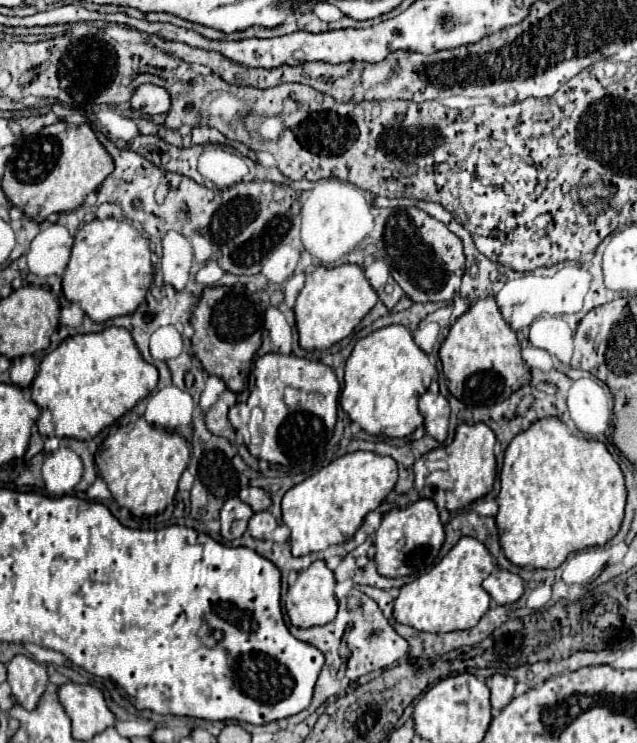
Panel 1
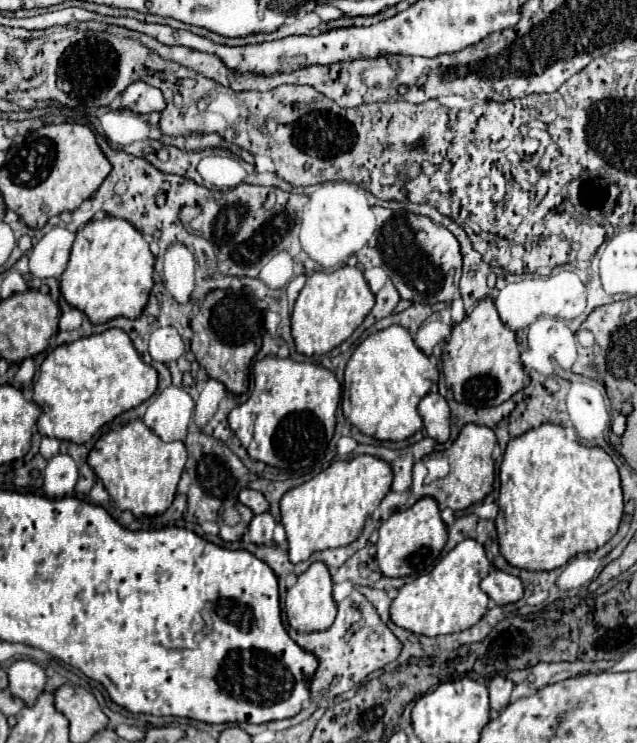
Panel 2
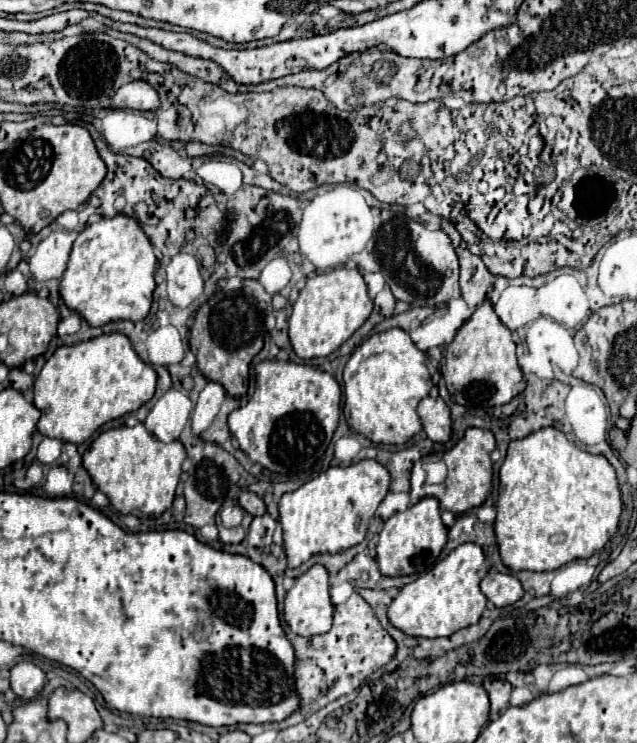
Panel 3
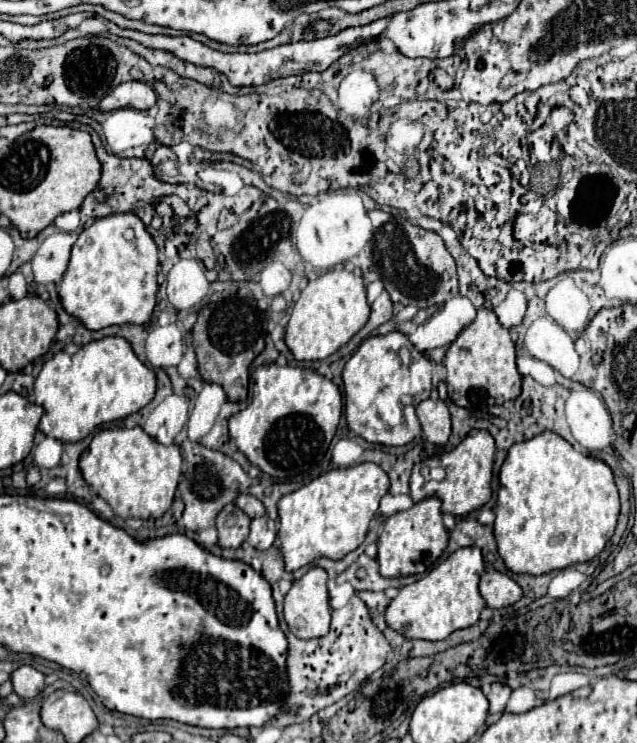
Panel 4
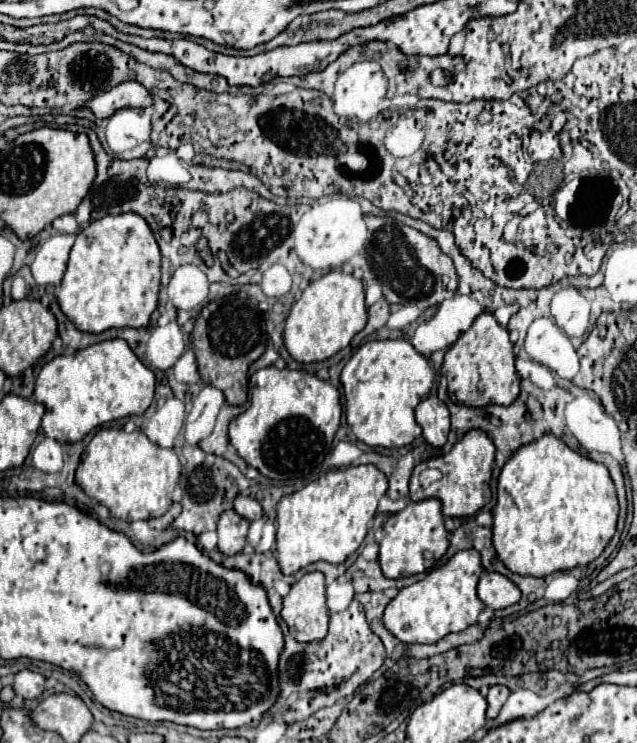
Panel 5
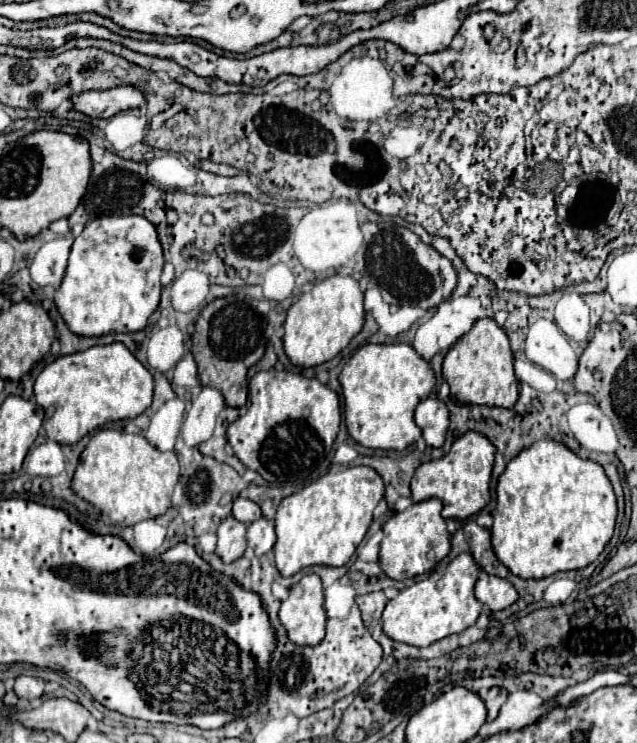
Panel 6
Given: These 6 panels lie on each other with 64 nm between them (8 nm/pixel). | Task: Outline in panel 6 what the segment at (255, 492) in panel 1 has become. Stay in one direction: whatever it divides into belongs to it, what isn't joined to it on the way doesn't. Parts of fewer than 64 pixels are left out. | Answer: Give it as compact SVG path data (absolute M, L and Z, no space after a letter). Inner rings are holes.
M236 498L234 500L234 508L232 508L232 516L244 524L252 524L254 520L262 518L262 512L258 508L256 502L246 500L246 498Z

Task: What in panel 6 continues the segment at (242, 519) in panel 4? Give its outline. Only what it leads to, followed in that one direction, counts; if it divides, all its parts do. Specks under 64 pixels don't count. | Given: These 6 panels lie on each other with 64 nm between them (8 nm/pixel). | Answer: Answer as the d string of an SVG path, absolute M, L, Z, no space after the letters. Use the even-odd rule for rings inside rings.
M228 516L218 526L218 544L216 544L216 556L224 560L224 564L232 564L232 560L238 560L246 550L246 524L238 522L234 516Z

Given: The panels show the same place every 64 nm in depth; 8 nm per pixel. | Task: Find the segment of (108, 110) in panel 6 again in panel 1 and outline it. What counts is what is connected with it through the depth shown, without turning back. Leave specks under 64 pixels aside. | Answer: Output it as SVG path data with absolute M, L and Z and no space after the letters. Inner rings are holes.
M140 84L136 92L130 96L130 106L132 110L140 114L166 114L170 110L170 96L164 88L154 86L154 84Z

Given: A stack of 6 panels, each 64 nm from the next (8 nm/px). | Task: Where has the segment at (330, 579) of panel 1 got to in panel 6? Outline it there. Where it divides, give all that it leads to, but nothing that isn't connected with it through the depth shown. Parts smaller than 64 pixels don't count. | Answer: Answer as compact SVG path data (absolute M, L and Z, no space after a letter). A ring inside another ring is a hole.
M316 574L304 576L290 588L290 596L282 602L278 618L288 638L298 646L316 646L324 638L324 588Z

